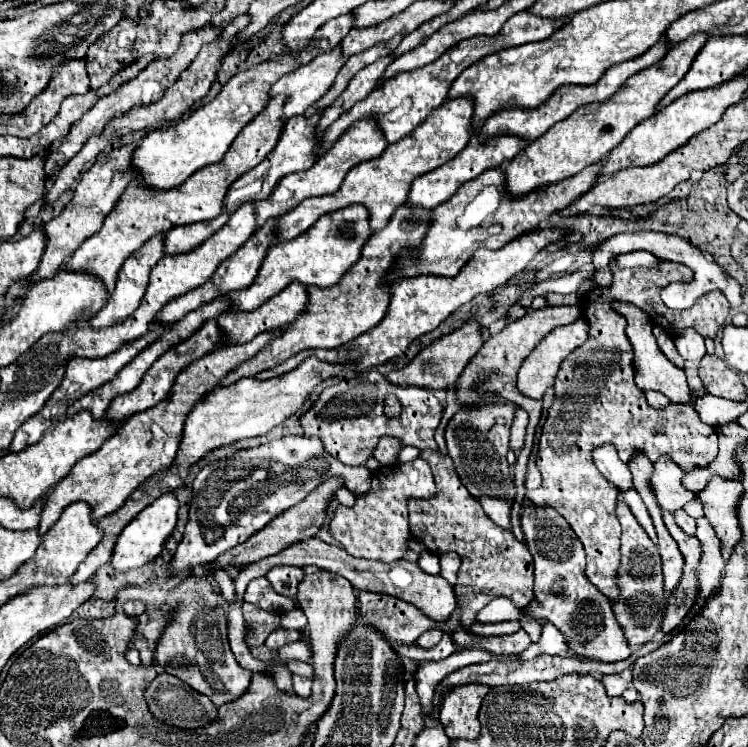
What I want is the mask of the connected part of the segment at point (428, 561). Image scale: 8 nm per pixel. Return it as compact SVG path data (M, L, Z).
M429 550L419 552L417 564L421 566L421 570L429 570L429 574L439 574L439 556Z

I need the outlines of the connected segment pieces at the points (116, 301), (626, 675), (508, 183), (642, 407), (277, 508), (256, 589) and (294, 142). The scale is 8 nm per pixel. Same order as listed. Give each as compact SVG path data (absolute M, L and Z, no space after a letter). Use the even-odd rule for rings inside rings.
M153 236L153 240L145 242L137 252L133 252L133 254L125 260L123 268L119 270L115 292L109 296L107 304L89 320L89 326L91 326L93 330L101 330L101 328L109 328L109 326L119 324L119 322L123 322L125 318L129 318L129 316L137 310L137 306L141 304L141 300L143 300L143 296L145 296L145 288L147 288L147 284L149 284L149 272L153 270L153 266L155 266L163 256L165 256L165 252L163 252L163 236Z
M631 668L617 672L617 674L609 674L609 676L603 678L603 686L605 686L609 696L621 696L631 686L631 682L633 682Z
M705 34L689 36L689 40L683 40L673 50L669 50L657 64L633 74L611 98L603 102L593 102L577 108L571 116L557 122L545 136L531 142L527 148L523 148L503 170L505 174L505 192L513 198L527 196L529 192L535 192L539 188L545 188L549 184L561 182L569 176L575 176L589 164L601 162L623 138L625 134L649 118L655 112L657 102L683 80L687 74L693 58L707 42Z
M659 260L653 268L611 268L613 282L605 288L593 288L585 294L585 320L589 324L589 338L573 354L569 354L555 378L555 402L549 408L549 416L541 430L537 468L543 482L537 490L527 492L539 508L555 508L573 528L577 538L585 546L587 554L587 578L611 600L619 596L615 586L617 564L619 564L619 536L621 524L615 516L617 486L611 484L595 468L591 460L591 450L605 442L617 446L620 457L626 461L634 452L645 452L651 462L661 454L671 456L683 472L707 466L717 456L717 430L703 424L693 404L669 404L663 410L653 410L643 392L633 384L631 374L631 344L625 336L625 318L613 312L613 300L625 300L641 308L647 316L669 332L673 338L683 330L693 328L701 336L715 338L719 328L725 324L730 306L723 292L707 292L687 310L669 310L661 299L661 290L671 282L693 280L693 270L679 262ZM657 434L667 434L667 438L657 438Z
M287 436L283 440L271 440L269 444L247 448L247 450L237 450L223 460L205 464L193 480L189 522L187 522L181 544L177 546L177 552L171 556L167 564L169 576L185 574L185 572L191 572L193 568L211 564L221 552L227 552L229 548L245 542L253 532L267 526L273 518L277 518L281 512L285 512L293 504L301 502L311 490L315 490L319 484L323 484L329 478L343 478L347 488L353 494L359 494L359 492L365 494L365 490L369 490L371 472L365 466L345 466L333 456L323 452L319 438L309 438L309 436Z
M257 578L249 582L245 591L245 602L251 602L251 604L255 604L267 612L279 614L279 616L297 608L297 604L293 600L277 594L265 578Z
M315 114L315 116L311 116L309 120L307 120L305 116L293 116L293 120L287 120L287 124L285 124L283 130L281 130L281 136L279 136L277 146L267 154L267 158L265 158L261 164L257 164L253 170L245 172L241 178L237 178L237 180L229 186L229 190L243 190L247 184L251 184L251 182L255 182L255 180L261 180L261 190L259 190L257 194L253 194L249 200L265 200L265 198L269 198L269 194L273 192L275 184L277 184L283 176L311 168L313 162L317 160L315 152L317 152L319 136L317 136L313 130L315 130L315 124L319 122L319 116L321 116L321 114Z

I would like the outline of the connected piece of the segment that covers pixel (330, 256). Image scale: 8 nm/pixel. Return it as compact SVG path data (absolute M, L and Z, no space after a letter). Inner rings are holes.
M351 206L331 212L329 216L321 216L321 220L317 220L317 224L313 224L313 228L309 228L309 232L303 232L297 240L277 242L269 248L255 282L245 290L227 294L227 314L257 310L263 302L267 302L271 296L275 296L295 280L305 286L313 284L319 288L337 284L339 278L353 266L353 262L357 262L357 258L361 256L361 248L371 234L373 232L369 228L369 214L363 206Z

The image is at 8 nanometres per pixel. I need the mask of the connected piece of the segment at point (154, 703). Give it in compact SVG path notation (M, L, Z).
M159 672L157 678L149 682L149 686L145 688L145 702L149 706L149 712L157 720L179 728L201 728L207 726L217 716L217 710L207 696L197 694L193 688L189 688L187 684L183 684L181 680L177 680L173 674L167 672Z

